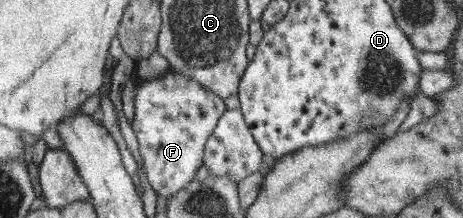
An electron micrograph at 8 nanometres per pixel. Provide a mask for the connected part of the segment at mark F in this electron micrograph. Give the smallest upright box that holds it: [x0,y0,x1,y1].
[131,70,227,199]

